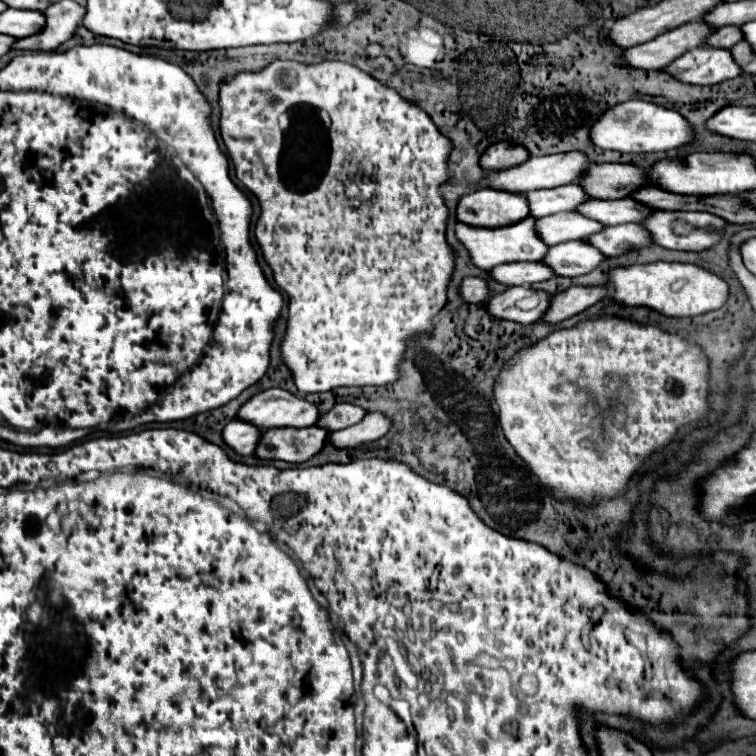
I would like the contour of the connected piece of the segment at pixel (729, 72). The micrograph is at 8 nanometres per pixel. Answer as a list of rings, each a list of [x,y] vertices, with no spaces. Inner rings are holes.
[[[693,48],[669,62],[663,72],[669,72],[679,82],[713,86],[731,80],[741,74],[741,68],[733,62],[729,50],[719,48]]]

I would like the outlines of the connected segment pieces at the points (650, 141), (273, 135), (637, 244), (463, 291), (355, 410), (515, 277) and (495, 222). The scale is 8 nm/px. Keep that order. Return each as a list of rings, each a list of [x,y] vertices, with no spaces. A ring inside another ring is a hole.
[[[629,100],[609,108],[609,112],[601,114],[589,128],[589,138],[595,146],[603,150],[617,152],[667,152],[673,148],[681,148],[693,140],[693,132],[689,122],[675,110],[661,108],[657,104],[645,100]]]
[[[275,60],[261,72],[255,72],[255,74],[245,72],[222,82],[219,95],[221,136],[235,164],[235,174],[259,198],[259,204],[261,204],[261,218],[255,228],[257,242],[263,250],[265,260],[273,268],[275,282],[287,292],[289,297],[289,320],[287,320],[285,340],[281,344],[281,354],[283,354],[285,364],[293,372],[297,390],[301,394],[311,394],[311,392],[327,392],[339,386],[379,386],[379,384],[389,384],[397,380],[399,362],[403,360],[403,354],[407,348],[405,340],[431,330],[433,316],[447,302],[445,290],[453,274],[453,250],[447,246],[447,240],[445,240],[447,208],[443,204],[443,198],[439,196],[439,186],[447,180],[445,166],[447,166],[449,152],[453,148],[451,140],[445,138],[441,132],[437,132],[437,126],[433,124],[433,120],[417,104],[407,102],[393,88],[383,86],[369,74],[361,72],[357,66],[351,66],[345,62],[325,60],[321,64],[309,66],[309,64],[289,62],[289,60]],[[285,80],[291,80],[291,84],[285,86]],[[241,92],[281,92],[281,96],[273,100],[273,116],[265,116],[257,100],[237,100]],[[359,170],[363,172],[365,180],[357,180]]]
[[[619,224],[619,226],[605,226],[601,232],[587,236],[585,242],[593,244],[607,258],[613,258],[629,250],[649,246],[651,236],[641,224]]]
[[[467,276],[461,282],[459,288],[459,296],[467,302],[467,304],[485,304],[489,298],[489,290],[487,290],[487,282],[475,276]]]
[[[335,404],[329,412],[321,414],[321,420],[317,420],[315,426],[325,428],[327,432],[343,430],[351,424],[357,424],[367,412],[355,404]]]
[[[543,262],[501,264],[489,272],[489,278],[503,286],[531,286],[535,282],[549,280],[551,276],[551,268],[547,268]]]
[[[475,188],[459,200],[455,216],[473,228],[501,228],[527,218],[529,206],[523,194]]]

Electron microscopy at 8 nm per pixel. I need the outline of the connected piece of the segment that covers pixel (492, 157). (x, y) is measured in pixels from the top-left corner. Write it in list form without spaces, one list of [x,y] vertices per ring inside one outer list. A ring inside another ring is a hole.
[[[497,142],[491,144],[479,160],[479,166],[483,170],[503,170],[517,164],[523,164],[529,158],[529,152],[525,152],[523,146],[513,142]]]

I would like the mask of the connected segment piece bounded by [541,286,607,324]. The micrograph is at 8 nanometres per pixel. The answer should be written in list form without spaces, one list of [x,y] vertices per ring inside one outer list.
[[[571,286],[551,298],[551,304],[547,312],[541,316],[541,322],[547,324],[559,324],[567,318],[573,318],[575,314],[587,310],[595,302],[603,300],[607,294],[605,286]]]

